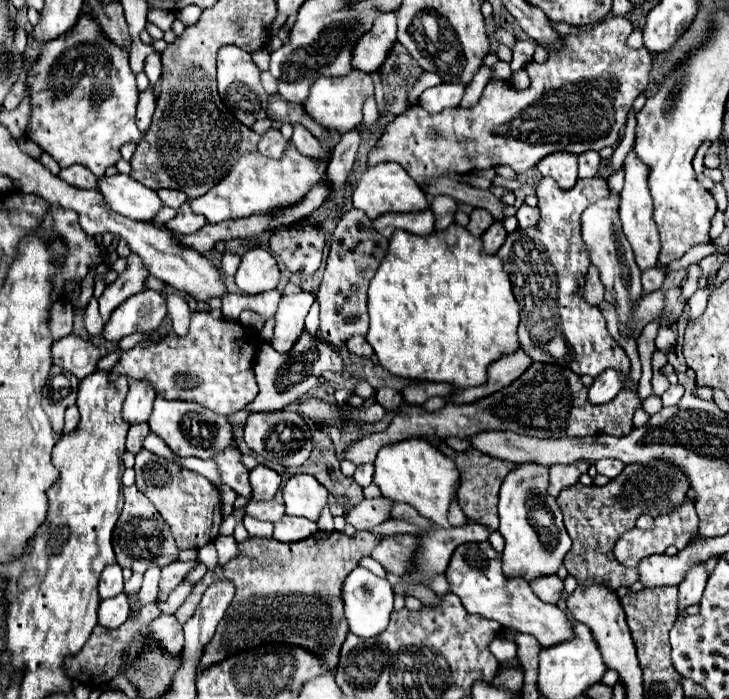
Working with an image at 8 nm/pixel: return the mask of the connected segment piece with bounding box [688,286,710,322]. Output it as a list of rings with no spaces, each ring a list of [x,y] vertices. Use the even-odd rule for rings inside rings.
[[[706,286],[704,290],[698,290],[698,292],[688,300],[688,306],[690,306],[690,322],[698,320],[698,318],[704,314],[708,296],[710,296],[710,290],[708,290],[708,286]]]

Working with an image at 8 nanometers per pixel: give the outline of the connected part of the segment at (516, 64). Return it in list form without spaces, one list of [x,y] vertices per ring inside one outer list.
[[[517,40],[513,50],[513,58],[510,63],[512,74],[523,68],[528,62],[533,60],[535,44],[529,41]]]

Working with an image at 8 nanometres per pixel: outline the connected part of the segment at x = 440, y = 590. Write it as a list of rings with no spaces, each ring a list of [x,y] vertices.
[[[440,575],[432,578],[432,580],[429,580],[426,582],[426,586],[430,589],[432,589],[434,592],[436,592],[439,595],[449,593],[449,584],[446,580],[445,575]]]

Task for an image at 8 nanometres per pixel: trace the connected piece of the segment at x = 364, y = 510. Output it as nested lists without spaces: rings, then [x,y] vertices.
[[[386,496],[362,500],[358,506],[354,506],[350,512],[346,512],[346,522],[352,524],[356,530],[370,530],[384,520],[390,520],[390,510],[394,502]]]

